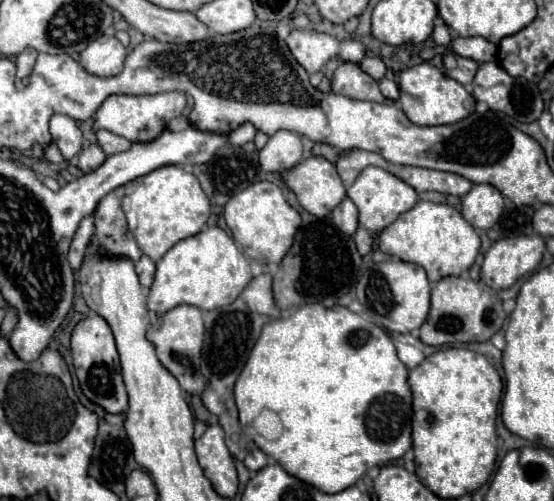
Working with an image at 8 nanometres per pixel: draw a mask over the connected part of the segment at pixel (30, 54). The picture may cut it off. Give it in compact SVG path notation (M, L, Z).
M24 49L18 55L18 59L16 59L16 63L18 63L18 79L24 79L32 71L32 67L36 63L36 55L38 53L34 49Z

